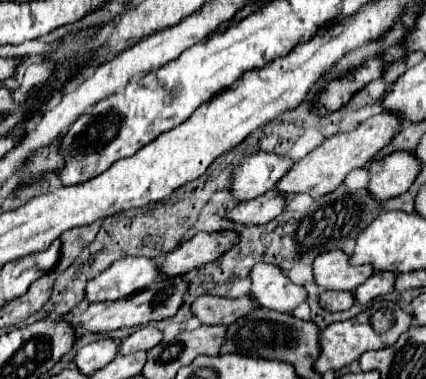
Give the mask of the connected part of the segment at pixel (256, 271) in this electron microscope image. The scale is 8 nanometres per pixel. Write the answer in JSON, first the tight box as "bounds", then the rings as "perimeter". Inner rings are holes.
{"bounds":[250,262,306,312],"perimeter":[[[266,262],[254,264],[250,272],[250,296],[260,308],[270,308],[276,312],[292,312],[298,304],[306,300],[306,290],[288,280],[288,276]]]}

